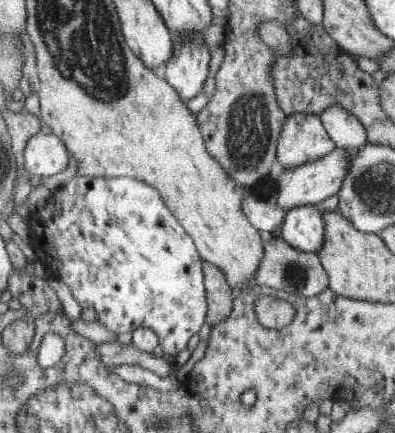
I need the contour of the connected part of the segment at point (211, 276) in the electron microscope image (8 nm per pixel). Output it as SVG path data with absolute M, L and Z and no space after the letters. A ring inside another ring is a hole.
M204 261L205 285L208 290L208 316L206 323L211 327L227 321L234 307L234 293L228 278L218 268Z

